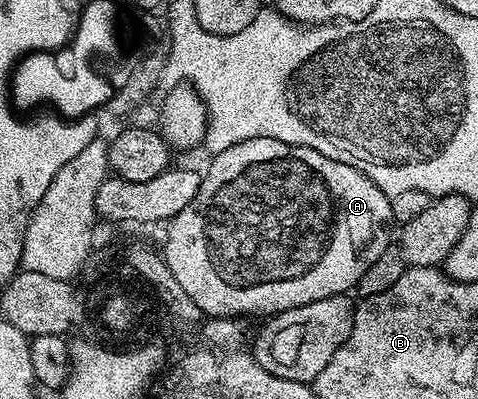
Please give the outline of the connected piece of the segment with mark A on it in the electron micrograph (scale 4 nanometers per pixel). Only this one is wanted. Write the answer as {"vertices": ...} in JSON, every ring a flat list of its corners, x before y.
{"vertices":[[260,135,239,141,216,152,209,163,209,168,204,168,199,185,199,193,191,197,191,205,179,209,175,218,168,220,169,236,165,239,163,258,171,269,175,281,187,293,187,297,197,306,198,312,209,314,209,317,242,317,241,315,261,315,268,317,279,311,286,311,299,305,307,305,331,295,345,295,352,292,357,286,361,275,367,271,367,265,379,257,386,247,390,246,389,223,393,219,393,208,390,196,375,186,369,176,361,172,361,168,340,158,332,159,313,147,304,147,301,143,289,143,285,139,277,139,273,135]]}

